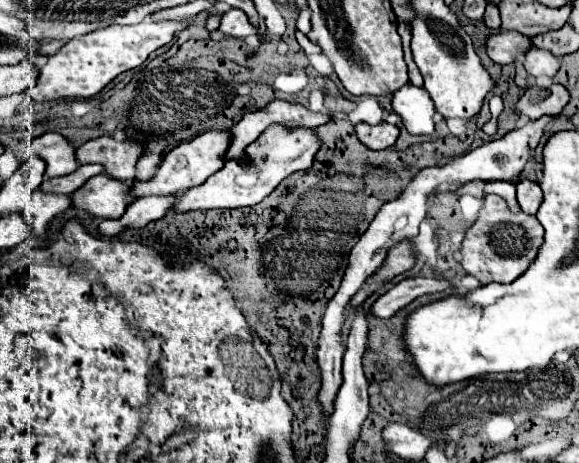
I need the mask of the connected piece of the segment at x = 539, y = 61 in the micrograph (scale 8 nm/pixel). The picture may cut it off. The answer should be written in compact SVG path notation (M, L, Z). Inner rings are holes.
M530 49L524 57L524 69L528 71L528 75L532 77L554 77L560 63L558 59L550 53L550 51L544 51L544 49Z

